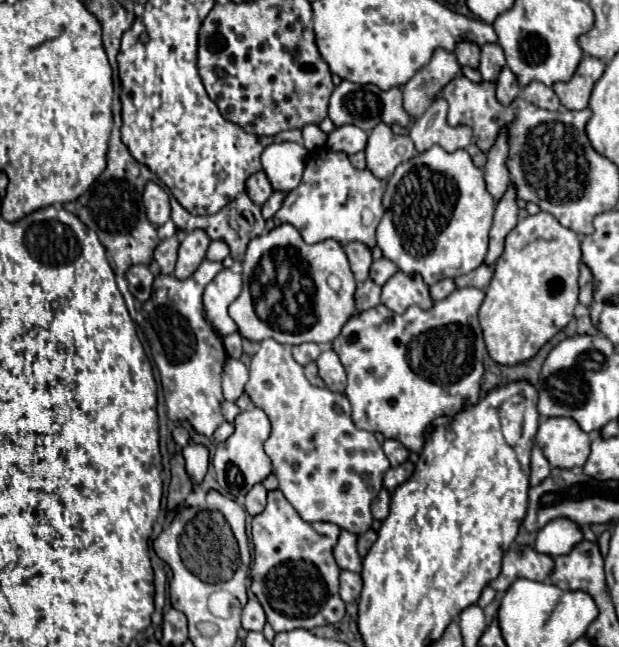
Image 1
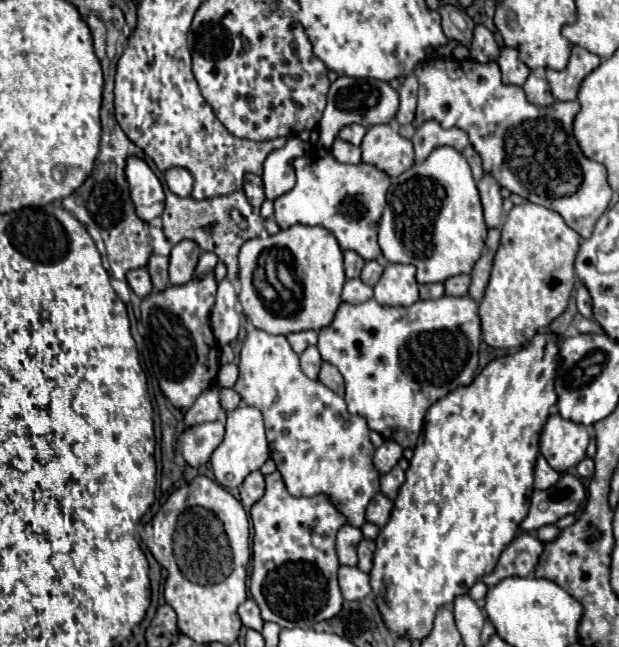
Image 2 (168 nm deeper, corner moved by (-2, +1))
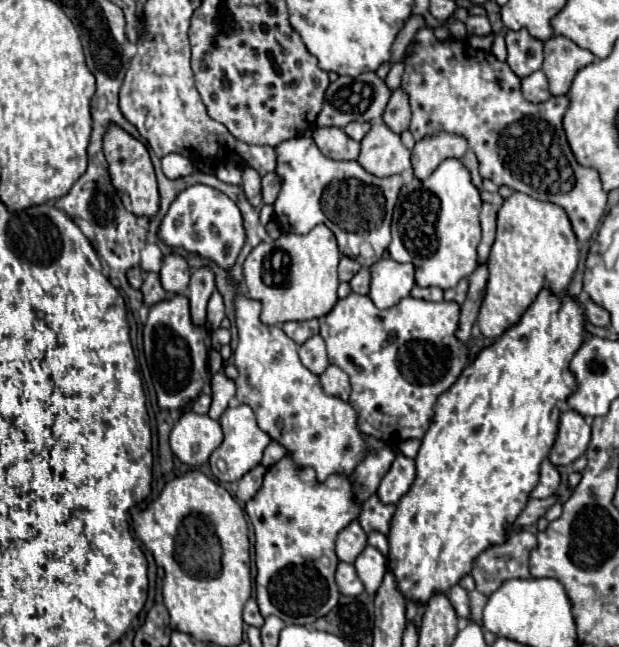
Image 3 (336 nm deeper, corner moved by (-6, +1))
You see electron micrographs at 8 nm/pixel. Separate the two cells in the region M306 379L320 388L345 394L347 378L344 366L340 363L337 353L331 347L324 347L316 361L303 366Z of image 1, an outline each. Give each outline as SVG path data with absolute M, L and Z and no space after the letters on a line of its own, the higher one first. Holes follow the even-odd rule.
M324 347L322 354L316 359L318 375L325 388L336 393L345 394L347 378L344 366L340 363L337 353L331 347Z
M310 361L310 363L304 365L303 368L306 379L308 379L312 385L315 385L316 387L320 386L320 388L325 388L325 383L323 383L321 377L318 375L318 368L315 361Z

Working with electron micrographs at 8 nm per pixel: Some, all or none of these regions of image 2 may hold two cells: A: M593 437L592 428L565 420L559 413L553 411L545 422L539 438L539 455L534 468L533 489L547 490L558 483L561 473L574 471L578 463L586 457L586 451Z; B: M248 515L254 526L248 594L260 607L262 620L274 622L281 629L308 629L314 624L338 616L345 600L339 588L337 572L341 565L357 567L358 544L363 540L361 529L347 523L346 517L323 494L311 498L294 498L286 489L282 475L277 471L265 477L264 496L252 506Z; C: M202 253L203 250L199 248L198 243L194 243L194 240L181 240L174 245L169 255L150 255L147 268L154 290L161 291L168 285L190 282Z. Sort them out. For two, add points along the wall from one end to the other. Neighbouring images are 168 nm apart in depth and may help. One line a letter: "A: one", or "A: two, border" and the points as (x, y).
A: two, border (539, 454), (549, 464), (560, 473)
B: two, border (347, 523), (336, 533), (335, 537), (334, 547), (340, 565)
C: two, border (169, 255), (168, 277), (171, 284)

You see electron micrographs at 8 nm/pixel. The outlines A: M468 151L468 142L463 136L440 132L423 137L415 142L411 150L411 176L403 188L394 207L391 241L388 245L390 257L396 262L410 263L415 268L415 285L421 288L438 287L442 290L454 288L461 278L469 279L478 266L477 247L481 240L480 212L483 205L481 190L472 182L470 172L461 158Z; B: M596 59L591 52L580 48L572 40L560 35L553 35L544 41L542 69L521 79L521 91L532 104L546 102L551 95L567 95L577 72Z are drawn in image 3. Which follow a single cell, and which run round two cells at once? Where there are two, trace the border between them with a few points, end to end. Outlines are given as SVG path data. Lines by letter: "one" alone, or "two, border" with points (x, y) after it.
A: two, border (460, 160), (456, 157), (448, 157), (424, 179), (412, 177)
B: two, border (541, 69), (548, 82), (548, 91), (551, 94)

